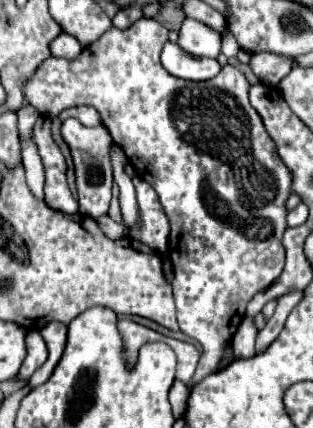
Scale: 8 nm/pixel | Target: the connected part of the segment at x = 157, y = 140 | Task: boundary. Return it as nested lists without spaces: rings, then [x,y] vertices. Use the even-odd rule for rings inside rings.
[[[141,18],[137,20],[131,28],[127,30],[119,30],[119,28],[111,28],[109,32],[105,32],[97,42],[85,46],[81,50],[81,54],[73,60],[67,60],[67,58],[49,58],[45,60],[39,70],[35,72],[35,76],[27,82],[25,86],[25,96],[29,100],[31,106],[35,106],[41,114],[45,116],[59,116],[61,110],[65,108],[71,108],[71,106],[81,106],[81,104],[87,104],[87,106],[93,106],[97,108],[97,112],[101,114],[101,120],[103,124],[107,126],[109,134],[113,136],[113,142],[115,144],[121,144],[125,148],[125,154],[129,158],[129,162],[133,164],[135,172],[139,178],[147,180],[157,196],[159,196],[159,202],[169,218],[169,226],[171,226],[171,234],[169,234],[169,258],[171,258],[171,264],[173,264],[173,296],[175,296],[175,306],[177,306],[177,322],[179,322],[179,328],[183,334],[195,338],[201,346],[203,346],[203,354],[201,354],[201,360],[199,360],[199,366],[189,382],[189,390],[201,382],[201,378],[213,374],[217,370],[217,364],[219,360],[225,356],[225,348],[231,344],[231,338],[233,334],[237,332],[237,326],[241,324],[241,320],[245,318],[245,308],[247,308],[247,302],[251,300],[253,294],[269,288],[277,278],[279,278],[279,272],[283,270],[285,266],[285,248],[281,244],[283,240],[283,232],[287,230],[287,198],[291,196],[291,182],[293,182],[293,176],[291,176],[291,170],[283,164],[283,160],[279,158],[277,154],[277,148],[275,148],[275,142],[271,140],[271,136],[267,134],[265,126],[263,126],[263,120],[261,116],[257,114],[257,110],[249,104],[249,96],[247,96],[247,88],[249,88],[249,82],[245,80],[245,76],[231,64],[223,66],[223,70],[213,78],[213,80],[205,80],[205,82],[189,82],[189,80],[181,80],[181,78],[175,78],[171,76],[169,72],[165,72],[165,68],[161,66],[161,60],[159,60],[159,54],[161,54],[161,48],[165,46],[167,42],[167,28],[153,20],[153,18]],[[221,206],[227,206],[229,210],[229,218],[227,220],[221,220]]]

